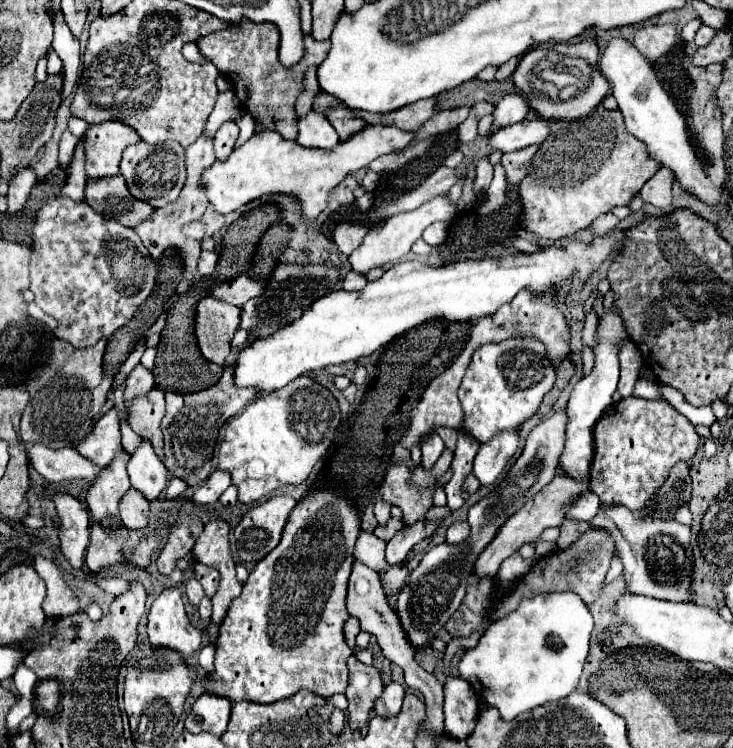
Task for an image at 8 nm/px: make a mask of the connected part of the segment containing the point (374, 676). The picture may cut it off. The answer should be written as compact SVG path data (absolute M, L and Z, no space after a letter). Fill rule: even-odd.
M356 656L348 658L350 680L346 688L348 696L348 726L352 730L360 730L368 724L368 716L374 708L374 702L384 692L384 680L378 668L366 666L356 660Z

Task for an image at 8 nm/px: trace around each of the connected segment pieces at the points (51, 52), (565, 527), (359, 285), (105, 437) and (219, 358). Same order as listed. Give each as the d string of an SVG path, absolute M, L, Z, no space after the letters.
M50 47L47 52L47 72L49 75L58 73L62 69L62 61L56 51Z
M564 520L560 526L560 538L558 538L558 548L566 550L566 546L570 548L584 532L588 532L592 528L592 524L588 522L572 522L572 520Z
M348 272L344 278L342 278L342 288L348 290L348 292L356 292L356 290L362 290L366 286L366 278L362 274L356 274L356 272Z
M110 408L94 424L92 432L78 446L78 452L100 466L108 466L120 450L120 414L116 408Z
M202 298L196 306L196 340L202 356L214 364L224 364L230 356L230 340L238 330L240 308L216 298Z

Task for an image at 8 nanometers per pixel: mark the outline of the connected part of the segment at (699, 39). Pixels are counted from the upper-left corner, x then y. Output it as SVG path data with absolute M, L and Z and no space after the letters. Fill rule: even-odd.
M702 24L700 28L698 28L698 32L696 32L696 38L694 38L694 44L696 46L706 46L714 36L716 36L716 28L712 28L712 26L708 26L708 24Z

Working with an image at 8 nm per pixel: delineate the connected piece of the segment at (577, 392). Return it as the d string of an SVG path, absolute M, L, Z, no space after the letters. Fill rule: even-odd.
M612 308L612 312L604 312L604 318L600 318L598 324L598 344L596 344L596 364L594 370L588 376L582 376L576 386L572 388L570 400L566 404L566 414L568 414L568 426L566 426L566 444L564 444L564 452L560 456L560 470L580 482L588 480L588 470L590 470L590 462L594 456L594 440L592 440L592 432L596 422L600 420L600 416L604 414L604 410L608 410L608 406L612 404L612 394L616 392L616 384L618 384L618 376L620 376L620 366L618 366L618 348L622 344L622 340L626 340L628 334L624 330L624 322L618 314L616 308Z

